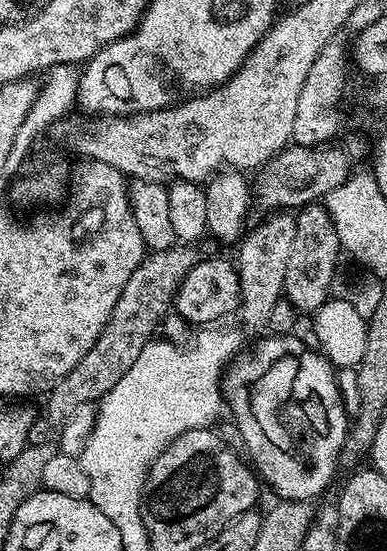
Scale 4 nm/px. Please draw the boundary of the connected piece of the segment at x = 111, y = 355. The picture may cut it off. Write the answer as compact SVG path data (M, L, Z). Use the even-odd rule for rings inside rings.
M177 243L166 251L149 252L145 256L134 275L130 275L126 287L122 287L122 295L118 295L118 303L114 303L114 311L110 311L110 319L106 319L106 327L102 327L102 335L98 335L94 347L90 347L90 351L78 359L78 367L67 373L47 394L46 416L53 430L60 430L71 413L82 407L82 403L99 402L111 391L114 383L118 383L118 379L134 367L138 355L142 355L142 347L153 340L155 333L152 332L161 328L173 308L182 279L186 279L186 275L190 275L190 271L202 260L202 253L196 249L195 244Z

